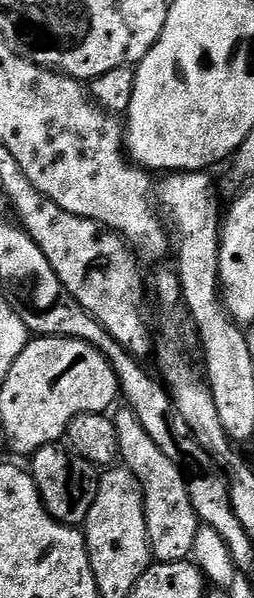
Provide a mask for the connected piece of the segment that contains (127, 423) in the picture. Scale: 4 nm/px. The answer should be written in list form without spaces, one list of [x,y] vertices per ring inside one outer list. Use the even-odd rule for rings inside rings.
[[[118,410],[114,414],[120,445],[118,458],[138,480],[140,491],[144,494],[146,532],[153,559],[156,562],[185,561],[191,555],[196,529],[202,523],[194,512],[194,504],[190,504],[190,492],[184,483],[184,473],[176,467],[174,460],[164,455],[162,448],[158,448],[154,440],[150,440],[150,436],[146,436],[142,424],[138,424],[131,410]]]

